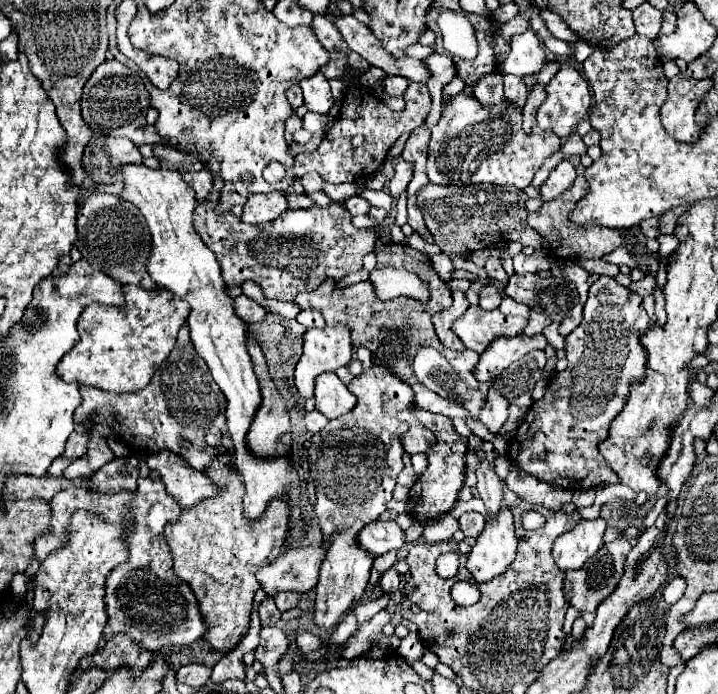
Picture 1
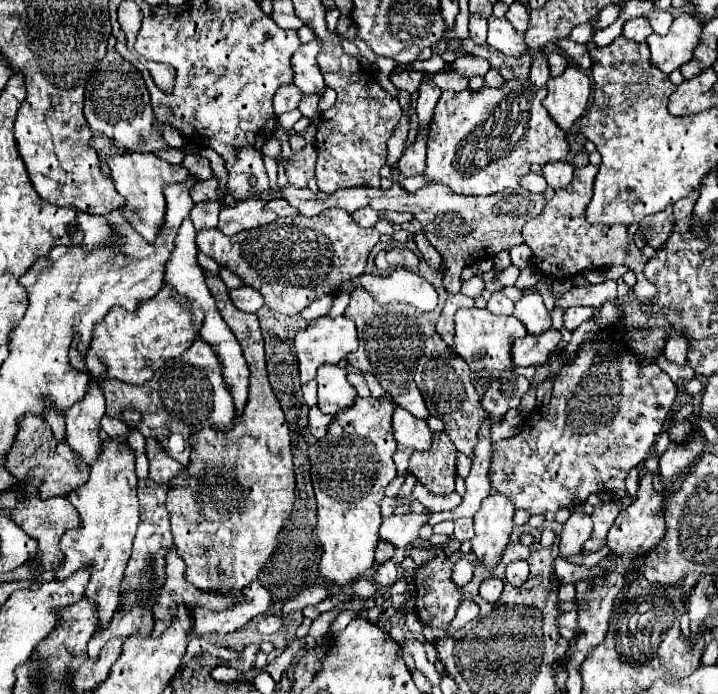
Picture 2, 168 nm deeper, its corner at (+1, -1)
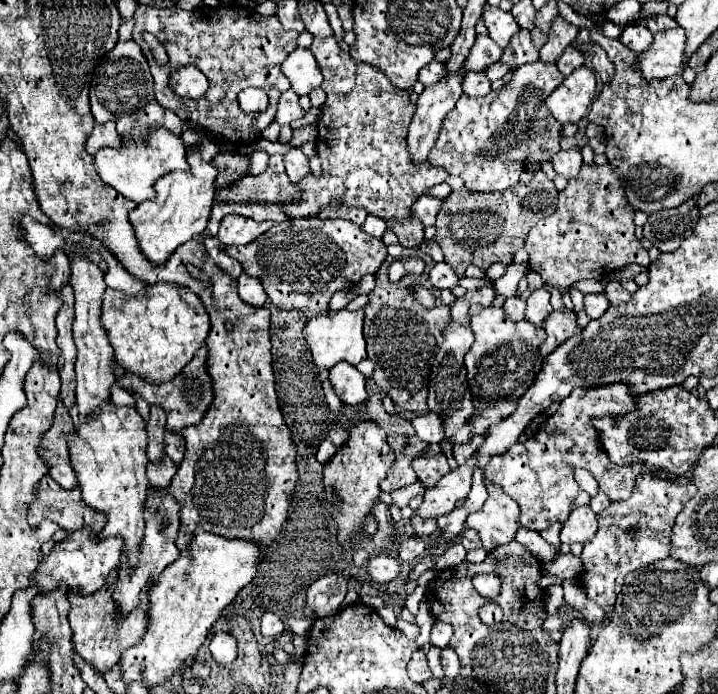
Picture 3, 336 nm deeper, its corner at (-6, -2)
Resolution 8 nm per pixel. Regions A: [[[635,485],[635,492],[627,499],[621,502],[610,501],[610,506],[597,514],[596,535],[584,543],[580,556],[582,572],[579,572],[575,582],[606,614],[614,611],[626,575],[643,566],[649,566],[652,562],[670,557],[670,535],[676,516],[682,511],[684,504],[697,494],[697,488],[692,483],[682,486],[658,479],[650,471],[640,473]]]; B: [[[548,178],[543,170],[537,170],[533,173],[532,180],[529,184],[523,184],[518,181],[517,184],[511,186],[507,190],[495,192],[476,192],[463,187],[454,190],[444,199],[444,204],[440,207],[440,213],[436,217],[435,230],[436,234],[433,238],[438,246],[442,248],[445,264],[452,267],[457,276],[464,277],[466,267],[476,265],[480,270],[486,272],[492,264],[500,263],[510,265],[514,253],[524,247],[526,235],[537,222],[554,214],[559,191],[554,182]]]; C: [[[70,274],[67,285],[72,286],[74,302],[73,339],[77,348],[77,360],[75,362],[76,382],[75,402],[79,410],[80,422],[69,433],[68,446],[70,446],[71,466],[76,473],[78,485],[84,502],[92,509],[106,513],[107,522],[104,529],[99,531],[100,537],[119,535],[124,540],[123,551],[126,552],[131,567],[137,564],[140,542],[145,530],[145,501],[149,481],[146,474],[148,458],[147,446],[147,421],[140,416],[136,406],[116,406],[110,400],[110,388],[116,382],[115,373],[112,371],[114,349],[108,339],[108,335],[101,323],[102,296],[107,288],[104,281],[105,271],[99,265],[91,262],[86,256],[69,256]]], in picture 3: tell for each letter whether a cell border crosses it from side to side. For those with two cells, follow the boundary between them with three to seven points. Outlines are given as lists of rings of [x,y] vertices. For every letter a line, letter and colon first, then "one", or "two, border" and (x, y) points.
A: one
B: one
C: two, border (109, 399), (103, 400), (80, 419)

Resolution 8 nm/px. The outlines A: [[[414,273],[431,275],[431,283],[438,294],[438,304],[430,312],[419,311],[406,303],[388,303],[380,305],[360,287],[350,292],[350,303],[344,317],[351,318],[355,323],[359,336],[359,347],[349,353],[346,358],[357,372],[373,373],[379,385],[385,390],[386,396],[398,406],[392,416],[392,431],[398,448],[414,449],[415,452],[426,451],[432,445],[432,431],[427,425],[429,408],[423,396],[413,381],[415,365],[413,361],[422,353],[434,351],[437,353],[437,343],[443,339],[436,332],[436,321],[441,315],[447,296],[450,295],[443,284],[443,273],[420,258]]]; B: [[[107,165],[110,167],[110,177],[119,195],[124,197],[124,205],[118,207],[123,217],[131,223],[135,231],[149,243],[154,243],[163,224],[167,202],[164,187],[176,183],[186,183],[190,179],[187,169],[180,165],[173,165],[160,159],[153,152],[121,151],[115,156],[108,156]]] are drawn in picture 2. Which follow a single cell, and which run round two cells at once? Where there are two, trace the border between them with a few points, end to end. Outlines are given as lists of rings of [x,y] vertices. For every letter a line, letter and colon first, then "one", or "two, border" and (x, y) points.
A: two, border (398, 406), (402, 406), (413, 415), (425, 420)
B: one

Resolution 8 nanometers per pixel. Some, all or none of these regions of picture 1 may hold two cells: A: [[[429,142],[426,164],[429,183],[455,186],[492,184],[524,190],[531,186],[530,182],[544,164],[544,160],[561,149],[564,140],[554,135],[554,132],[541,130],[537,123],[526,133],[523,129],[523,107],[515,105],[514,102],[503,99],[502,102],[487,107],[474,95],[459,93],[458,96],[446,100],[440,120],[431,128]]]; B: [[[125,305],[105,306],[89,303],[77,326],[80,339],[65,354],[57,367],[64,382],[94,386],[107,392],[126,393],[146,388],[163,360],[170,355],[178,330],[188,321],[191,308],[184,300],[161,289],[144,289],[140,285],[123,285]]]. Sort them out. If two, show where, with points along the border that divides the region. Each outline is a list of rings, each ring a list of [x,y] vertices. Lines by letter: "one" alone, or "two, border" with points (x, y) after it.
A: one
B: one

